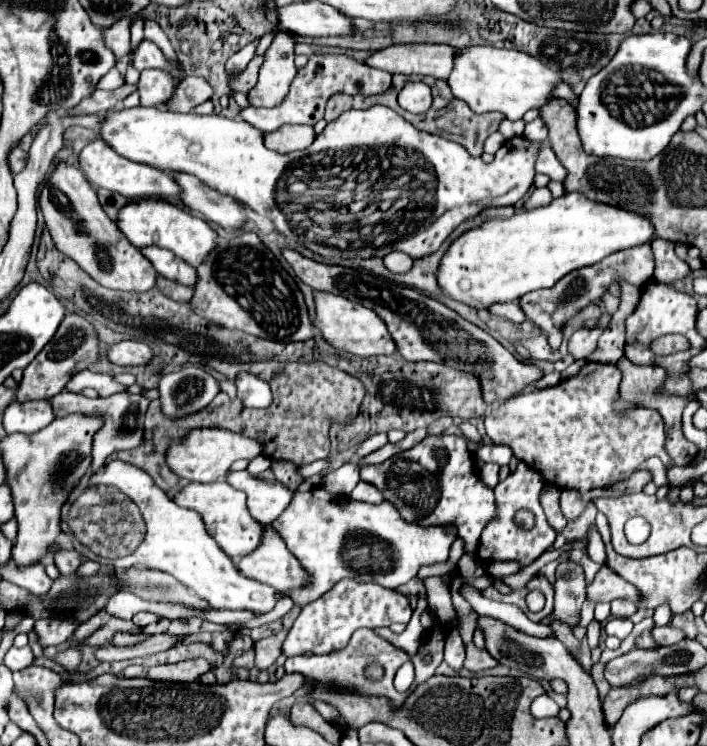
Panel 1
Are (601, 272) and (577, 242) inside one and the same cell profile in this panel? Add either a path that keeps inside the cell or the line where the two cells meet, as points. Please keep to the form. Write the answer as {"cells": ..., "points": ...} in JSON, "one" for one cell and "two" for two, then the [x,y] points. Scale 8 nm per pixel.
{"cells":"two","points":[[573,272],[573,270],[584,269],[585,266],[592,266],[597,262],[604,261],[611,254],[650,243]]}

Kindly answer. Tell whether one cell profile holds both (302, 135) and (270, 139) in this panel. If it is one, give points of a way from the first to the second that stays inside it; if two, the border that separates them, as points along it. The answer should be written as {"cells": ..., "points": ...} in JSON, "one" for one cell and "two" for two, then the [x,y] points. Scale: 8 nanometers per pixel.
{"cells":"one","points":[[286,136]]}

